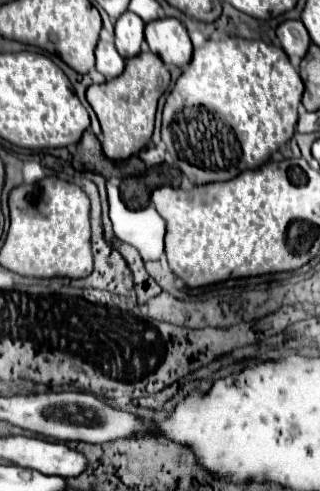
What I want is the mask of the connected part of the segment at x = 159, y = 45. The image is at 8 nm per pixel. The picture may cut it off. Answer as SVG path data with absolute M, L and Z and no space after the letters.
M165 17L155 19L145 25L145 39L149 43L149 49L165 63L165 65L185 65L191 61L191 39L187 35L187 29L181 25L181 21Z

